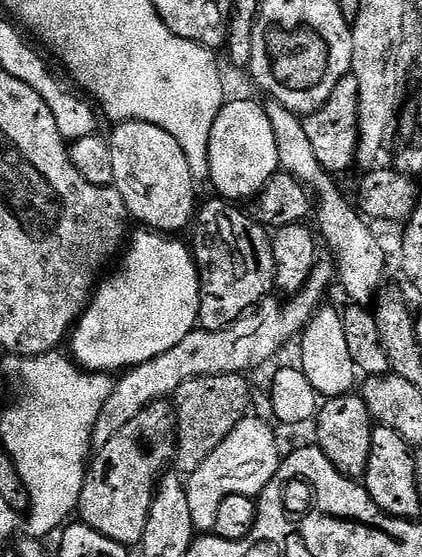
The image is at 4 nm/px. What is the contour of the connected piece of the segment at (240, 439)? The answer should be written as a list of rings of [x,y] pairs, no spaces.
[[[246,418],[198,466],[198,470],[187,477],[188,505],[190,506],[190,518],[194,518],[194,526],[197,533],[208,534],[212,532],[212,516],[218,518],[218,506],[222,498],[230,498],[232,494],[242,494],[253,498],[259,497],[264,487],[274,478],[274,474],[280,469],[282,451],[276,445],[276,436],[268,424],[260,420]]]

